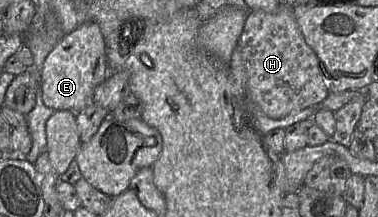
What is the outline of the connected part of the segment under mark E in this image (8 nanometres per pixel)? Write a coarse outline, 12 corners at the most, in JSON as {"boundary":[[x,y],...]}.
{"boundary":[[85,22],[46,57],[42,101],[77,114],[109,74],[101,29]]}

